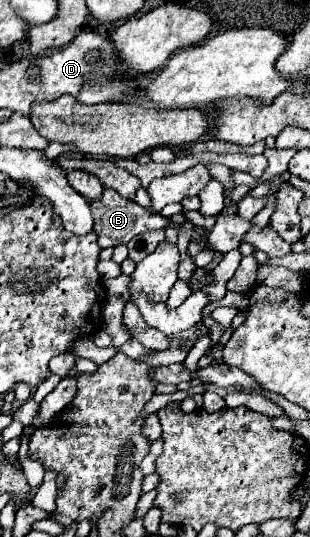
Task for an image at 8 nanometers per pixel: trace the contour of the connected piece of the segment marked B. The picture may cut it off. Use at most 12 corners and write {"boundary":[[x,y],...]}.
{"boundary":[[113,190],[91,202],[101,248],[173,224]]}

